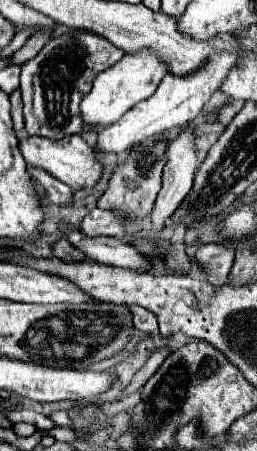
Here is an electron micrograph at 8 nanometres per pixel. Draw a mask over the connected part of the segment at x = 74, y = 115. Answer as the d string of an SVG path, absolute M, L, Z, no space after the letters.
M67 28L47 42L43 50L21 66L19 90L23 100L23 118L27 136L59 140L71 134L99 132L99 126L87 126L81 120L79 104L91 90L93 78L119 62L125 52L111 46L107 40L89 32L69 32Z

